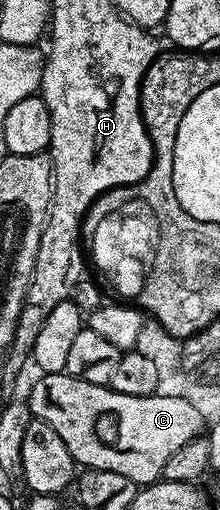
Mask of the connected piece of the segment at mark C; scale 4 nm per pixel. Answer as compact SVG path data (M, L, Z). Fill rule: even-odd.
M48 372L37 378L28 395L31 413L60 434L75 465L83 469L112 470L139 486L151 484L161 477L164 462L180 446L203 435L202 416L185 398L116 393L109 386L84 382L65 372Z

